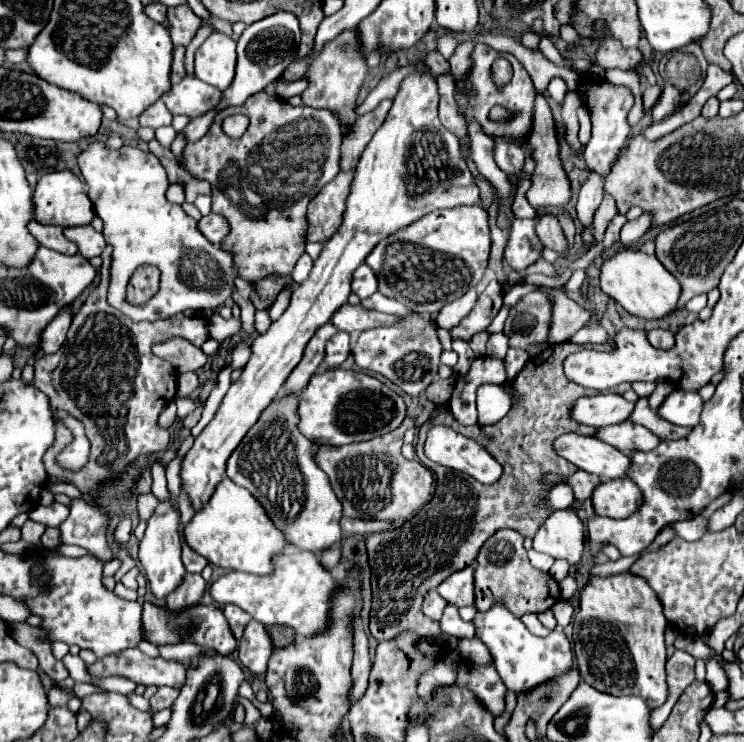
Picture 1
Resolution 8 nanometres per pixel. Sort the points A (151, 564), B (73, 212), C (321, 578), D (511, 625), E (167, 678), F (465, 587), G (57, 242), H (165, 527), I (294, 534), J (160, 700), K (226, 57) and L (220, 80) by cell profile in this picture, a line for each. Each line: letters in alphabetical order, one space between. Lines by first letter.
A H
B
C
D
E
F
G
I
J
K L

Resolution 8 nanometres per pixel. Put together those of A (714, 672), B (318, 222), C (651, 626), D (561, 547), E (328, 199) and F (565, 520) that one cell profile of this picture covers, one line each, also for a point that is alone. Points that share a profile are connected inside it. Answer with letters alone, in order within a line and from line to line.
A
B E
C
D F

